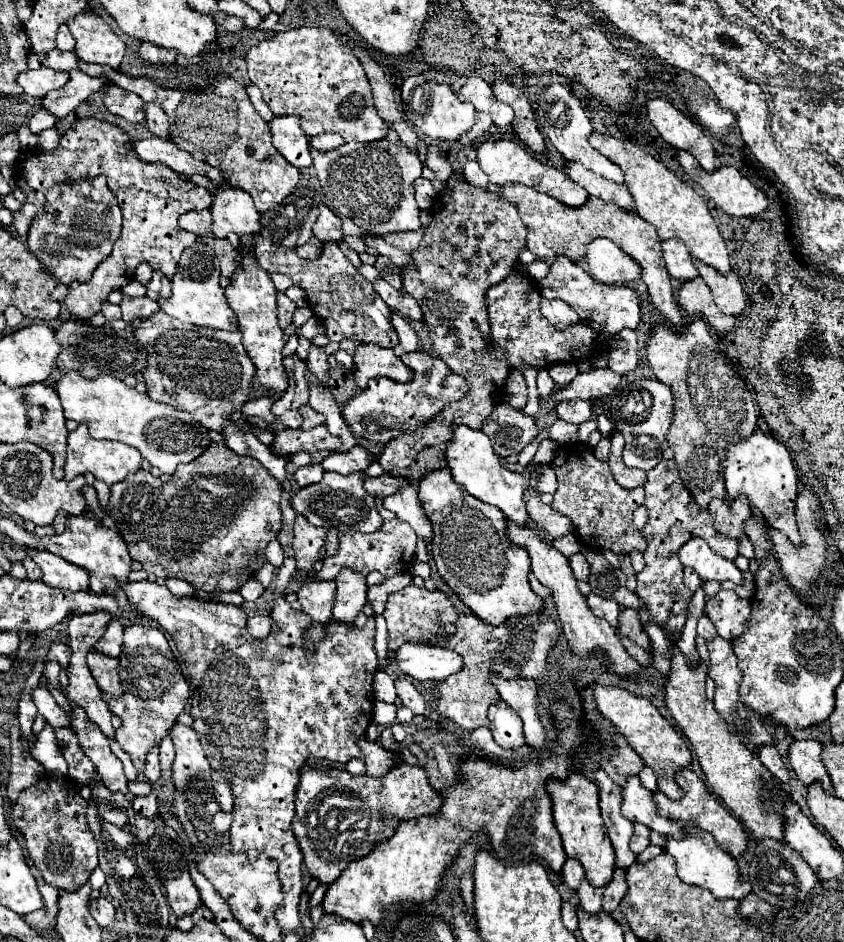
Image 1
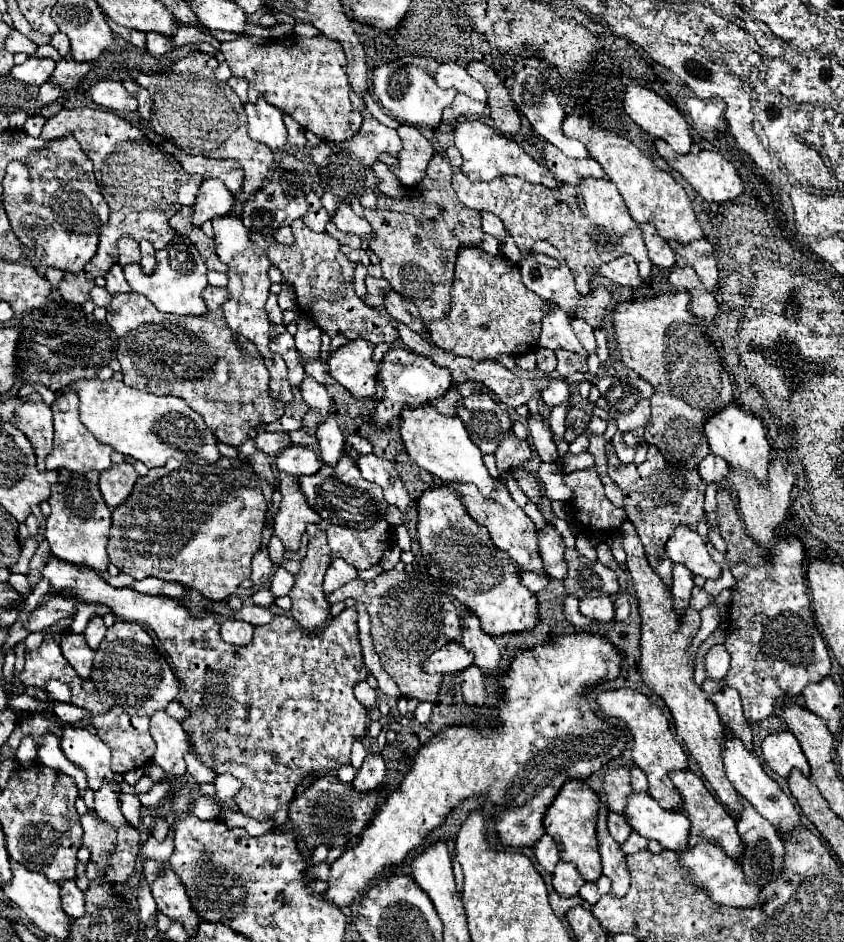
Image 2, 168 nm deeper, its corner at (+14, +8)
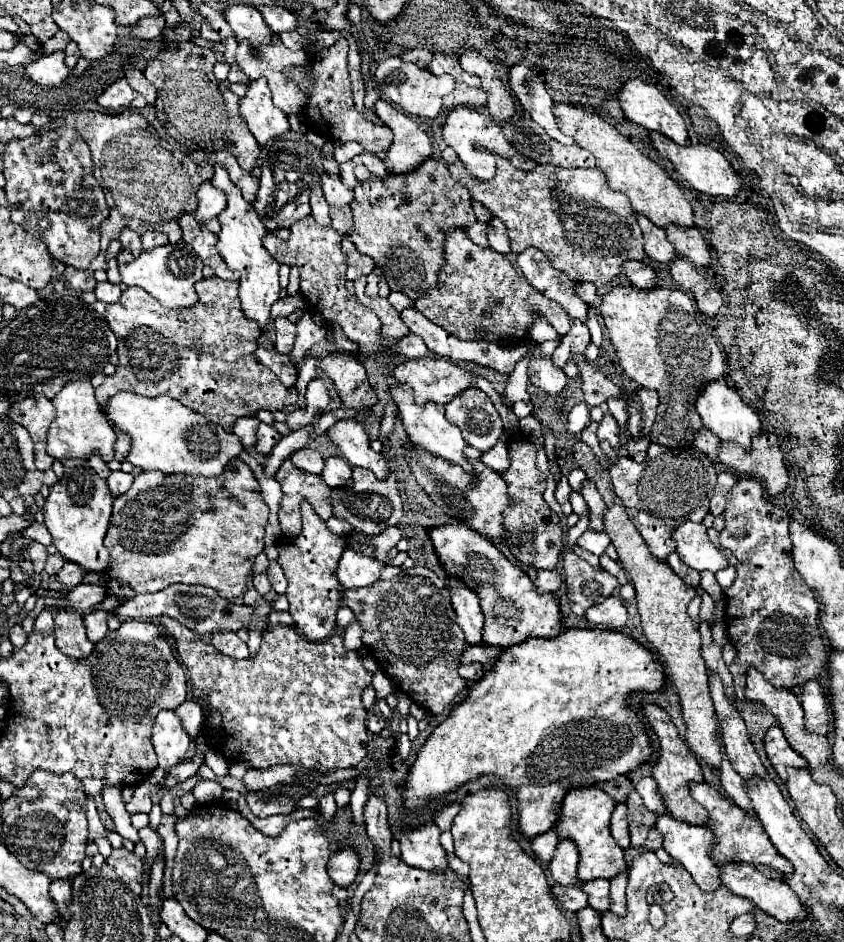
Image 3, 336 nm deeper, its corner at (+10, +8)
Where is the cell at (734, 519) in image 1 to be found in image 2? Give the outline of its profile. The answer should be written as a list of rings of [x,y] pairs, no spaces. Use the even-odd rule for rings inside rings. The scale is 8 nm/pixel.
[[[709,453],[709,455],[699,463],[699,473],[701,473],[701,479],[703,479],[705,483],[719,483],[719,485],[721,485],[723,479],[727,479],[729,465],[727,465],[721,457]]]

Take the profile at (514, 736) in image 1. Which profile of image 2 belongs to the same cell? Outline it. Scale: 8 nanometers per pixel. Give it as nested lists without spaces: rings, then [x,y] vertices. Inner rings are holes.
[[[477,665],[467,667],[461,673],[461,693],[467,705],[483,705],[487,701],[485,685],[483,685],[483,673]]]

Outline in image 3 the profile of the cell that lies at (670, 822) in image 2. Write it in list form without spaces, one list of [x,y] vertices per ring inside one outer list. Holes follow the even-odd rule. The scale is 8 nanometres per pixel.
[[[671,813],[657,815],[655,829],[657,829],[657,831],[661,833],[661,837],[663,837],[663,849],[665,849],[673,859],[677,859],[677,861],[691,873],[693,881],[695,881],[703,891],[715,891],[715,889],[721,885],[719,873],[717,873],[719,869],[717,869],[717,865],[713,863],[713,859],[711,859],[711,855],[709,855],[709,853],[711,853],[709,849],[713,849],[713,843],[715,843],[711,829],[699,827],[699,825],[689,825],[689,823],[685,823],[685,821],[677,821]]]

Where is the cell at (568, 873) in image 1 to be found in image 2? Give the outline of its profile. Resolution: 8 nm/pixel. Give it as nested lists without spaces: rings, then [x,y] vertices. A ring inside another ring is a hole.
[[[543,835],[543,837],[535,843],[533,851],[535,851],[535,859],[537,859],[537,863],[539,863],[545,871],[551,873],[551,871],[555,869],[557,861],[559,861],[559,851],[557,851],[555,841],[553,841],[549,835]]]

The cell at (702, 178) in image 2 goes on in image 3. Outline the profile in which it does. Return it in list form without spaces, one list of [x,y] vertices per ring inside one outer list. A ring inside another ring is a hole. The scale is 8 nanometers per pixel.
[[[651,133],[649,137],[651,137],[651,143],[655,145],[655,149],[675,165],[675,169],[683,175],[683,179],[693,189],[697,189],[701,193],[707,193],[711,197],[733,197],[733,195],[739,193],[739,189],[741,189],[739,177],[735,175],[731,163],[719,151],[715,151],[713,147],[709,147],[709,145],[695,145],[695,147],[685,145],[685,147],[681,147],[681,145],[673,143],[669,137],[665,137],[661,133]]]

